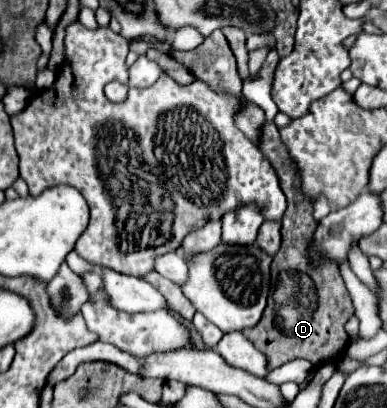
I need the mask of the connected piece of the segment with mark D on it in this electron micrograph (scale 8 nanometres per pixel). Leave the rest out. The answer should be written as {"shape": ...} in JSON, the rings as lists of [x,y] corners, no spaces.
{"shape":[[[265,122],[261,126],[259,150],[279,176],[281,190],[287,196],[287,210],[283,214],[281,248],[271,262],[271,292],[267,308],[261,322],[253,330],[243,330],[243,334],[253,342],[253,346],[257,346],[257,350],[265,352],[271,370],[295,358],[307,358],[313,362],[313,366],[321,366],[341,358],[347,350],[349,336],[345,332],[345,322],[353,316],[351,296],[339,268],[333,262],[325,260],[321,268],[311,268],[305,258],[305,248],[313,236],[313,230],[317,228],[313,204],[305,202],[305,198],[301,198],[301,190],[297,190],[297,170],[293,170],[293,162],[289,162],[289,154],[275,124]]]}

